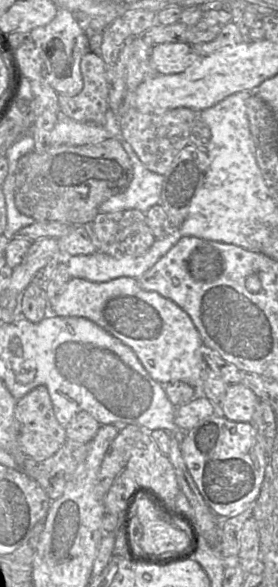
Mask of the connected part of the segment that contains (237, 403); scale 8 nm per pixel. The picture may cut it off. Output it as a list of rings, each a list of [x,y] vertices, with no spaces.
[[[230,384],[219,404],[223,416],[235,422],[251,422],[257,404],[257,395],[243,384]]]

